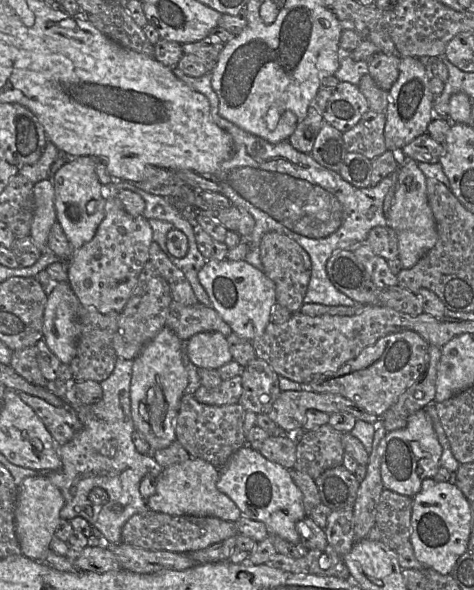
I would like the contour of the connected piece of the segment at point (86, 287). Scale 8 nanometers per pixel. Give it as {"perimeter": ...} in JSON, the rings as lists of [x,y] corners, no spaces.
{"perimeter":[[[117,197],[107,199],[105,217],[94,237],[72,253],[68,265],[68,282],[82,306],[93,307],[101,313],[120,313],[149,261],[152,242],[152,228],[144,216],[128,214]]]}

